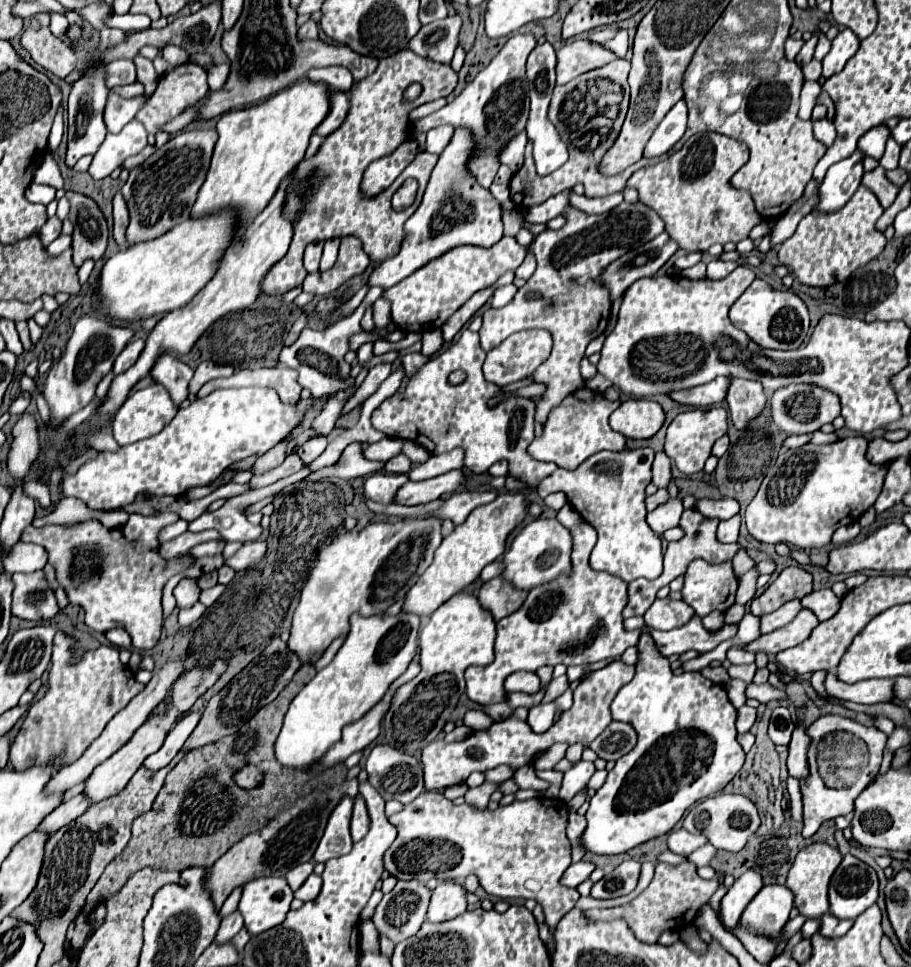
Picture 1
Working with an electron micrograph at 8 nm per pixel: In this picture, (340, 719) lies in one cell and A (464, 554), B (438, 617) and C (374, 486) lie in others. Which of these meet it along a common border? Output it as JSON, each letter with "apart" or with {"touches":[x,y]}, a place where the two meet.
{"A":{"touches":[413,614]},"B":{"touches":[418,638]},"C":"apart"}

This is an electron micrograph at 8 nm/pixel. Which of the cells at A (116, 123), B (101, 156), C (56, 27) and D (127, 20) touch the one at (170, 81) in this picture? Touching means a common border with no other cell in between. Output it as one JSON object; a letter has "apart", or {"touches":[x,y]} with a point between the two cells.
{"A":{"touches":[141,108]},"B":{"touches":[143,125]},"C":"apart","D":"apart"}

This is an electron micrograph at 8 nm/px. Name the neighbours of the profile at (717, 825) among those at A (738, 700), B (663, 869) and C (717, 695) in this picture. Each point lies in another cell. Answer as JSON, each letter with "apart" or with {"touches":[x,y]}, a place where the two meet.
{"A":"apart","B":"apart","C":{"touches":[699,801]}}

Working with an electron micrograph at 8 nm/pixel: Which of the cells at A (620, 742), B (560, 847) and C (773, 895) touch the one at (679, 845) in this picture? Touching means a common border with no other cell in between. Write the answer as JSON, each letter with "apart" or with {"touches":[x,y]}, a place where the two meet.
{"A":"apart","B":"apart","C":"apart"}

